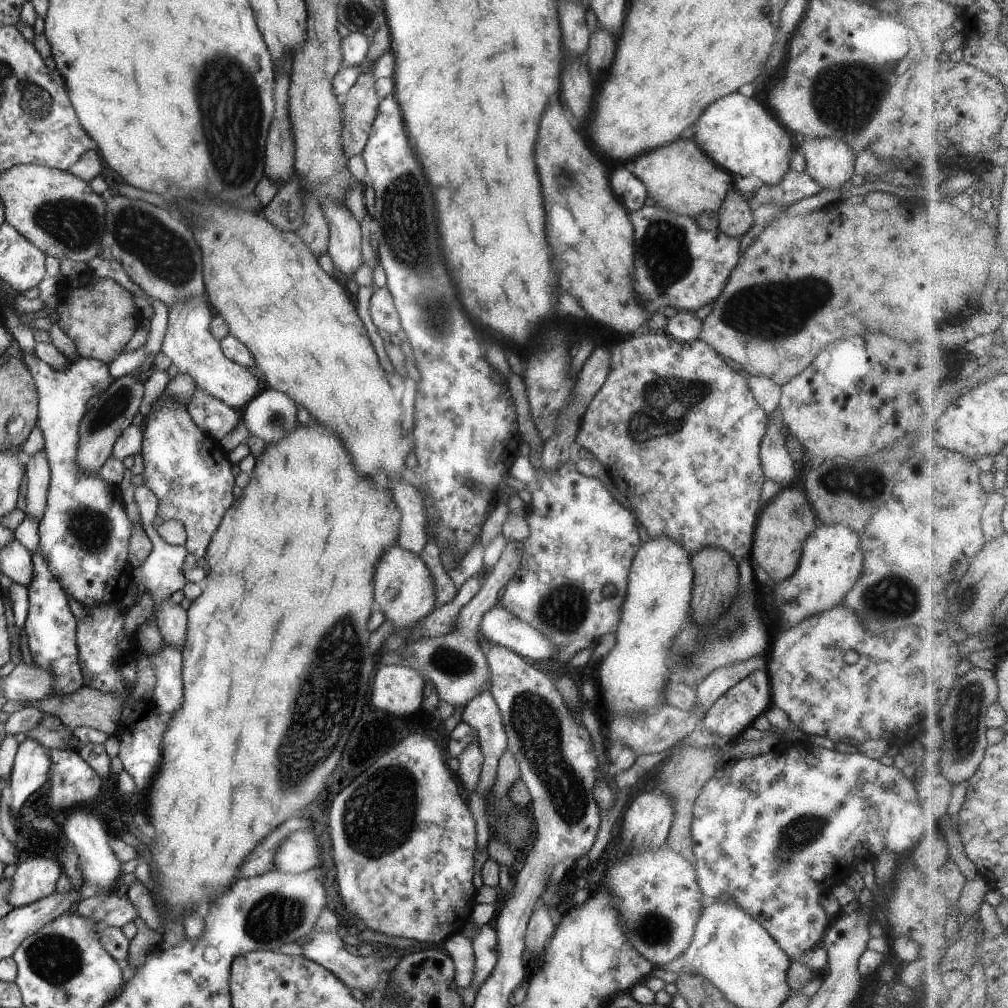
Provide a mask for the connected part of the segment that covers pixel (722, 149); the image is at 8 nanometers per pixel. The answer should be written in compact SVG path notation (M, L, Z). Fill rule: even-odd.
M733 92L715 100L699 116L695 128L695 134L693 130L689 130L691 134L687 134L697 144L697 148L708 156L715 166L731 176L755 176L764 184L773 185L788 172L788 154L793 150L795 142L791 142L789 132L783 128L764 102L755 100L755 96L743 98L741 94Z

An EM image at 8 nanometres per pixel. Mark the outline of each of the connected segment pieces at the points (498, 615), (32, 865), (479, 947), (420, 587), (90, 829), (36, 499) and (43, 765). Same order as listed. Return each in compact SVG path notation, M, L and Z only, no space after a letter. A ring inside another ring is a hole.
M495 605L481 616L478 631L497 646L529 660L555 660L557 656L557 648L539 630L535 630L533 624L519 620L501 606Z
M33 857L18 864L7 894L9 906L26 906L50 896L62 870L61 864L43 857Z
M485 924L485 926L477 928L477 932L470 942L472 943L475 962L473 978L471 978L468 987L477 988L487 979L497 961L497 954L499 954L497 936L488 924Z
M391 544L375 562L371 576L373 576L374 607L383 614L385 620L391 621L394 631L405 632L407 636L411 628L435 608L434 583L419 553L409 552L399 544ZM391 590L393 598L387 598L387 592Z
M73 808L67 814L67 820L63 822L63 832L65 832L65 838L71 842L71 846L75 848L77 866L79 866L79 872L81 872L81 882L94 885L97 896L112 894L113 885L121 876L119 867L122 857L114 848L113 840L107 836L105 830L97 822L97 818L83 808Z
M37 450L31 458L27 458L25 469L27 469L27 490L23 513L39 524L39 520L45 512L45 500L47 500L50 480L50 469L44 450Z
M29 738L18 744L7 787L11 817L17 818L21 804L47 781L50 766L48 751Z

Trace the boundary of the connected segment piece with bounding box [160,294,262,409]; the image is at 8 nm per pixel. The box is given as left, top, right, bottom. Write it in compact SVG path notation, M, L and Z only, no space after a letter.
M201 294L175 300L167 307L167 326L160 352L177 369L177 373L190 376L195 390L203 390L207 396L223 402L229 408L243 409L262 389L261 381L247 368L223 356L219 340L209 332L213 314L213 309Z

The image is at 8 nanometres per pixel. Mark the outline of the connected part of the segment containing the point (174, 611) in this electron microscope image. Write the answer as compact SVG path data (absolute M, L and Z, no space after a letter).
M167 599L157 604L152 614L157 618L157 627L163 644L169 644L179 652L183 652L185 632L187 632L186 611Z

